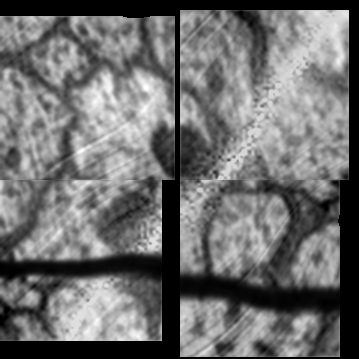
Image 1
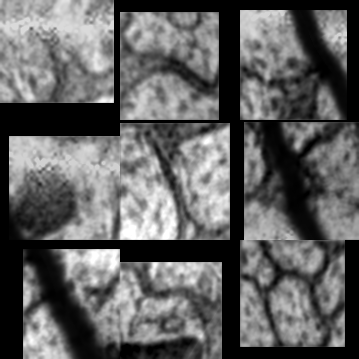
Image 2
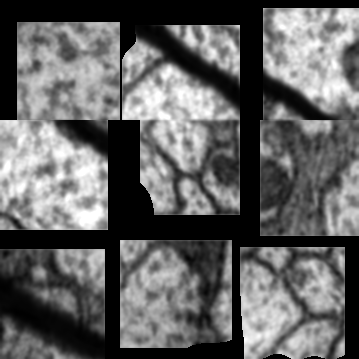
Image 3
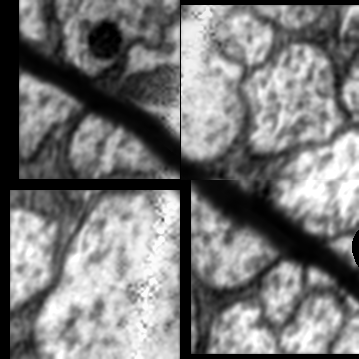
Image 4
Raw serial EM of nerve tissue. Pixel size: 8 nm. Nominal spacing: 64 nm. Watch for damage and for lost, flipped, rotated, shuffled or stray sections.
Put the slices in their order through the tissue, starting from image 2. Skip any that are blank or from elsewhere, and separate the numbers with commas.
2, 3, 1, 4

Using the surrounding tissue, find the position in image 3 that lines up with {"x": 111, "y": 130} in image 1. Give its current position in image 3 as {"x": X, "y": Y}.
{"x": 302, "y": 47}

